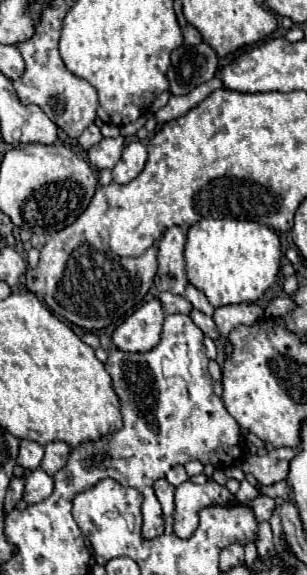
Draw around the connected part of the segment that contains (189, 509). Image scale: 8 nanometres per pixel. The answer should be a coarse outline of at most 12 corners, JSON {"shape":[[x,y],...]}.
{"shape":[[185,481],[175,489],[173,529],[187,539],[199,509],[239,503],[225,485]]}

